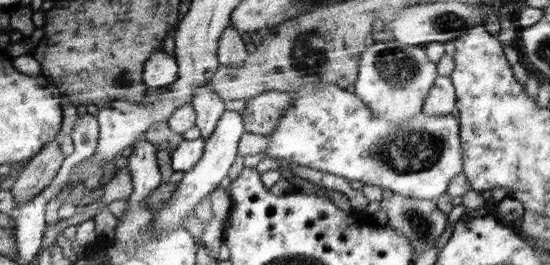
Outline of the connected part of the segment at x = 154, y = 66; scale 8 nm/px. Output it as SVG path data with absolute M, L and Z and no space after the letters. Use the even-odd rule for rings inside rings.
M165 49L152 52L144 64L144 83L148 88L171 90L171 84L179 78L179 62Z

